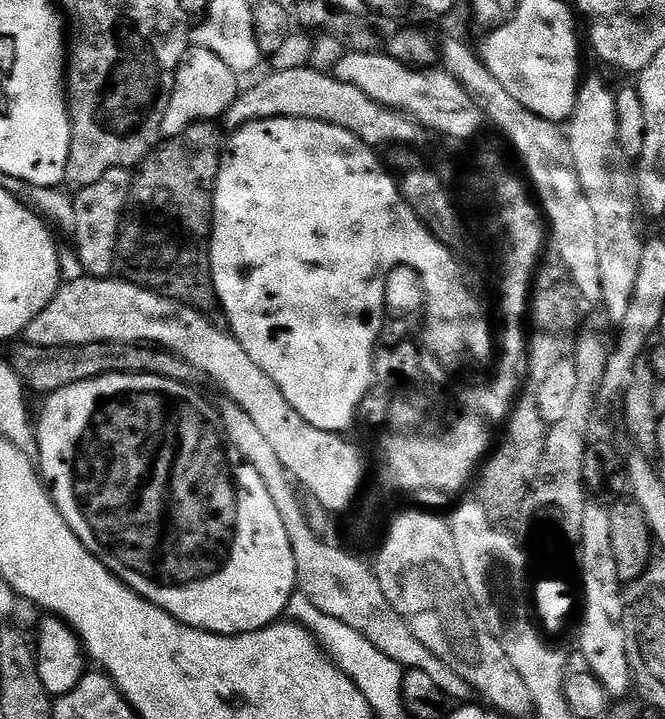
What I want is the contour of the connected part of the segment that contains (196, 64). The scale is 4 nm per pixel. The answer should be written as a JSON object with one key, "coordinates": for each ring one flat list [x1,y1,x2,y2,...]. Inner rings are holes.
{"coordinates":[[189,47,176,71,174,90,166,106,166,114,162,114,161,137,171,138,195,124,219,121,242,91,242,84,236,80,239,80,238,73,230,70,230,66,226,66,218,54,210,54,210,50,205,48]]}

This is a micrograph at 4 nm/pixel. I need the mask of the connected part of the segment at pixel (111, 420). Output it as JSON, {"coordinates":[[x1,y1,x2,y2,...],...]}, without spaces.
{"coordinates":[[110,374,78,382,74,386,66,386,51,393,45,399,48,401,45,402,40,416,38,412,38,471,46,481,52,501,56,503,56,508,70,530,74,530,74,534,112,571,113,576,133,588,151,604,157,604,163,612,169,612,181,624,219,636,241,636,244,632,267,628,287,613,290,598,298,588,294,550,290,546,286,526,282,526,282,514,278,514,278,509,274,507,274,498,270,498,270,490,266,490,266,482,262,482,258,470,246,463,243,456,229,444,224,425,220,423,219,411,215,407,211,408,196,391,195,387,157,376]]}

